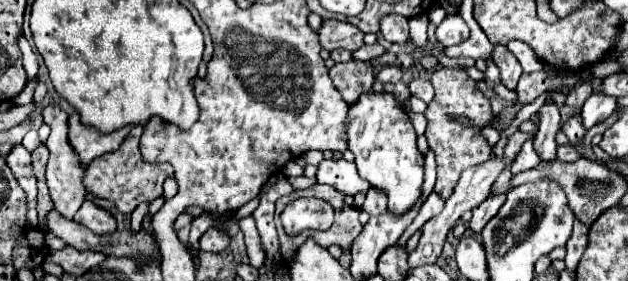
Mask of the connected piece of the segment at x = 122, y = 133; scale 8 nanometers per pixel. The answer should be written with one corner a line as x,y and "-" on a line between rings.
72,113
68,117
68,141
70,141
72,149
76,151
82,167
88,167
96,157
100,157
104,153
116,151
122,145
122,141
126,139
130,129
132,127
118,129
116,133
110,133
110,135
102,135
92,127
82,125
78,113

